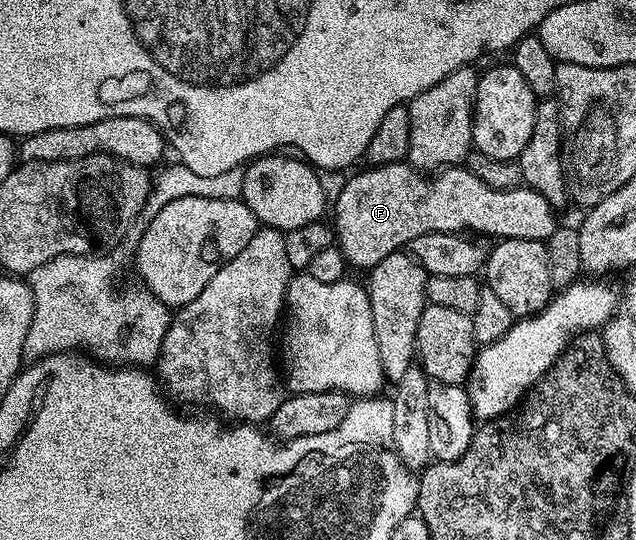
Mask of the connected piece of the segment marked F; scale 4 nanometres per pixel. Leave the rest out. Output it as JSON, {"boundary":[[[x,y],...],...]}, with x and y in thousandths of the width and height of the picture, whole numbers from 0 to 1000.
{"boundary":[[[640,298],[621,300],[619,304],[607,304],[605,307],[580,306],[579,315],[572,315],[568,322],[560,322],[541,346],[535,352],[535,361],[528,367],[528,411],[525,409],[525,448],[535,457],[541,470],[542,481],[549,494],[560,496],[568,493],[572,504],[583,500],[588,489],[594,489],[594,481],[607,481],[607,474],[634,465],[637,457],[648,450],[651,437],[670,437],[670,430],[741,430],[748,437],[769,437],[775,433],[775,443],[791,444],[796,441],[819,441],[821,444],[846,444],[860,450],[862,439],[874,428],[877,406],[874,406],[876,391],[862,376],[858,363],[852,363],[846,356],[840,356],[832,344],[819,341],[813,352],[785,352],[783,348],[770,348],[767,341],[758,341],[758,333],[752,333],[752,326],[745,326],[728,306],[719,304],[706,307],[690,319],[675,326],[671,320],[662,319],[653,307]]]}

